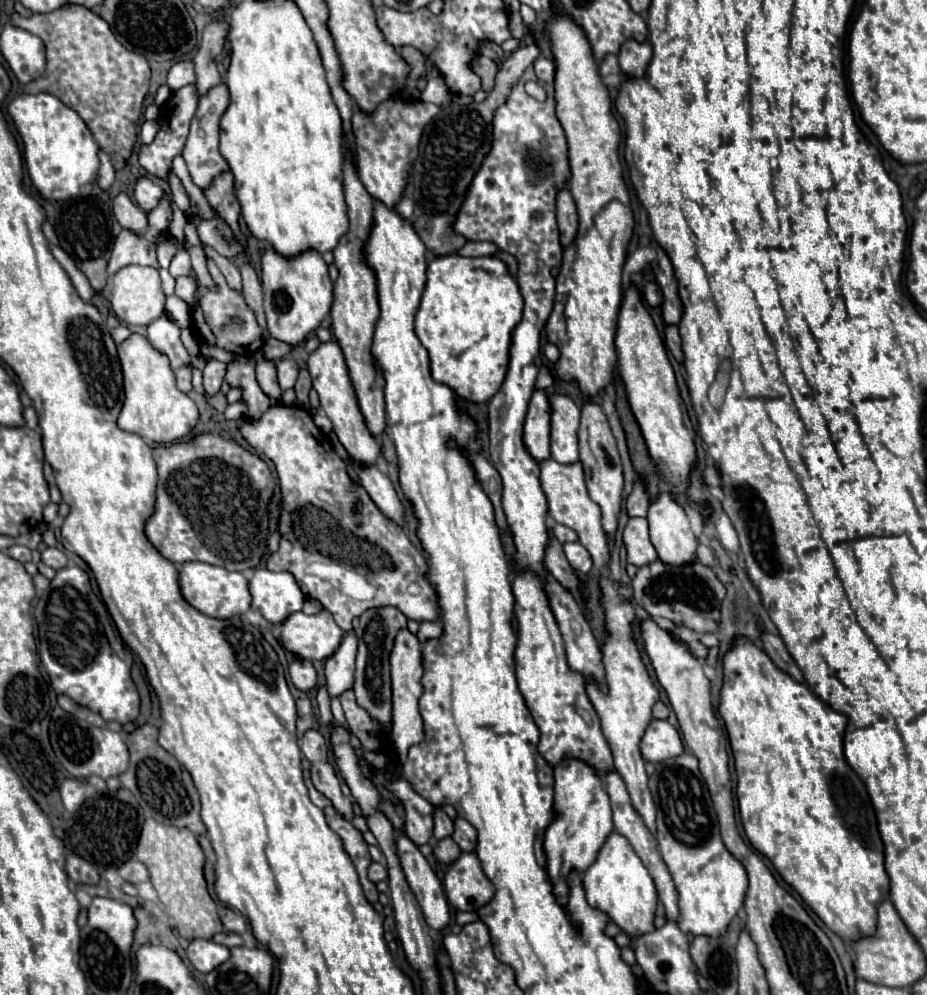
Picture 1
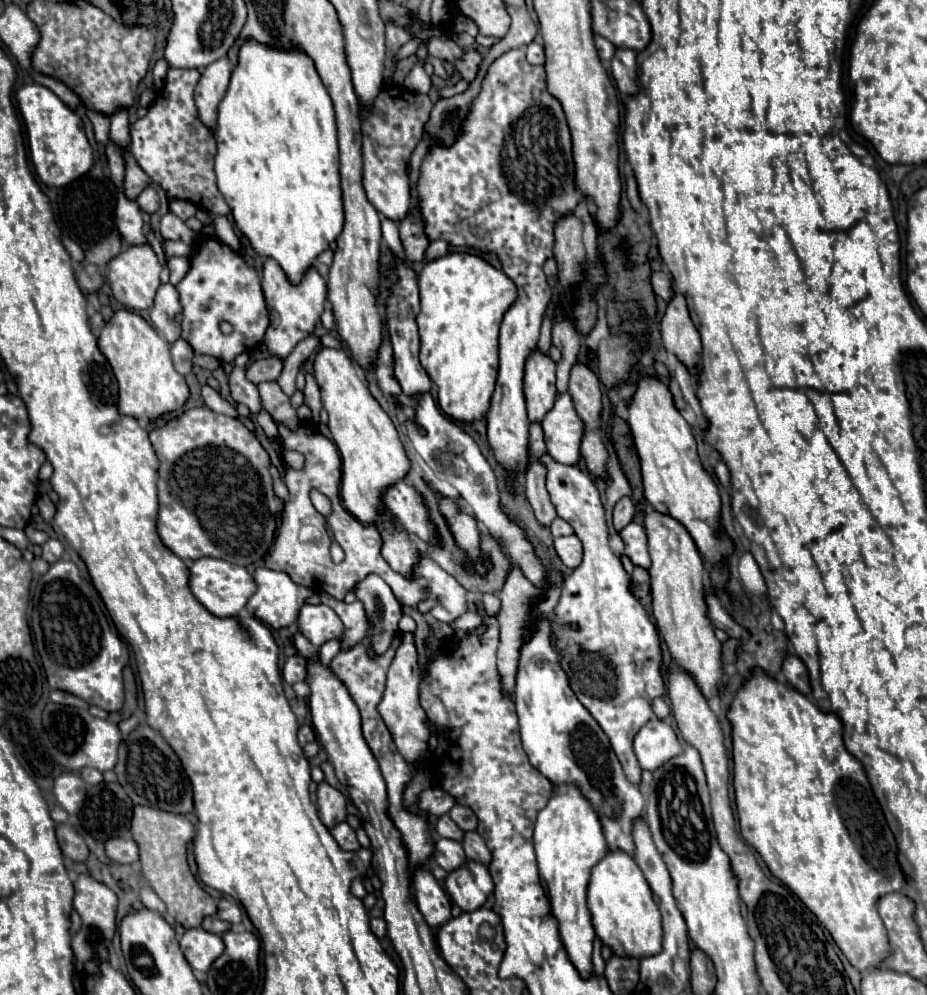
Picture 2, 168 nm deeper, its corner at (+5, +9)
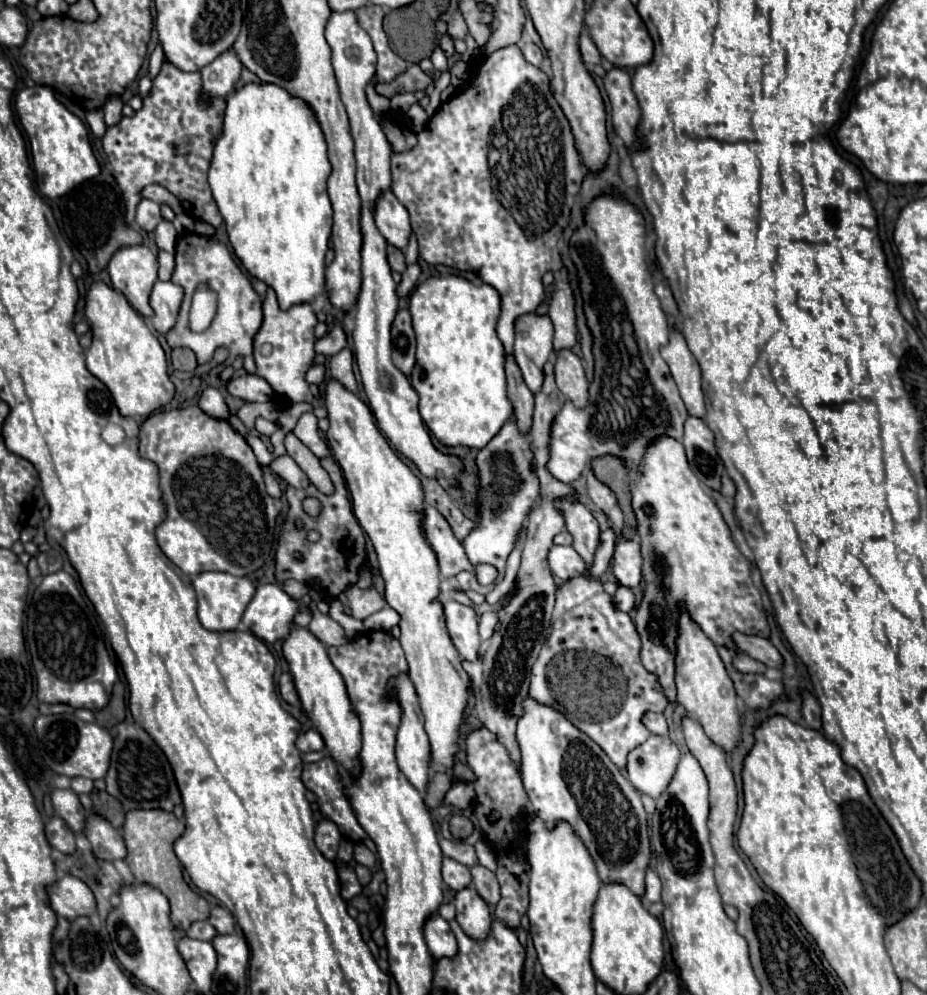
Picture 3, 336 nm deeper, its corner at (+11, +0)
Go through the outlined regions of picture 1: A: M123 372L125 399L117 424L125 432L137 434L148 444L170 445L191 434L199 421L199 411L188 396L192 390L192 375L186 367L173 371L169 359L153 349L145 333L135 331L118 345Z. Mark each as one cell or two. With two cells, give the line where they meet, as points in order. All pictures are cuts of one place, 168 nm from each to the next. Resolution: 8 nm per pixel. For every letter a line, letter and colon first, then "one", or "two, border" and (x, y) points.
A: two, border (174, 371), (176, 387), (183, 393), (188, 394)

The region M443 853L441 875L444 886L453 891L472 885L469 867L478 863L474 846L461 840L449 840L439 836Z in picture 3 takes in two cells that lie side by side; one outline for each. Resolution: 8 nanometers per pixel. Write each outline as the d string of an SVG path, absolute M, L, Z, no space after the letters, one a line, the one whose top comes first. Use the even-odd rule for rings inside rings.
M439 836L439 845L442 849L443 857L453 858L454 861L468 867L478 863L474 846L464 841L449 840Z
M443 857L441 875L444 886L453 891L462 890L462 888L472 885L469 867L454 861L453 858Z

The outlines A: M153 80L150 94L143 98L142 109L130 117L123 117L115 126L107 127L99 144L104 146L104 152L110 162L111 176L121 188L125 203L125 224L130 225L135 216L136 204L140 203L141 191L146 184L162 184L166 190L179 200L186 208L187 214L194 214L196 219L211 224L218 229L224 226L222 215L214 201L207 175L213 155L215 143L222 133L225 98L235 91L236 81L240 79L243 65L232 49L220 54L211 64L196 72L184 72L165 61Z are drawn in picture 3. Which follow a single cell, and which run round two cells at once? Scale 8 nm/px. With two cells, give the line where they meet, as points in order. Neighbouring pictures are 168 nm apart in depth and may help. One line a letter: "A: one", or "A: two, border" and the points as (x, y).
A: two, border (199, 70), (201, 95), (206, 100), (212, 98), (224, 99)

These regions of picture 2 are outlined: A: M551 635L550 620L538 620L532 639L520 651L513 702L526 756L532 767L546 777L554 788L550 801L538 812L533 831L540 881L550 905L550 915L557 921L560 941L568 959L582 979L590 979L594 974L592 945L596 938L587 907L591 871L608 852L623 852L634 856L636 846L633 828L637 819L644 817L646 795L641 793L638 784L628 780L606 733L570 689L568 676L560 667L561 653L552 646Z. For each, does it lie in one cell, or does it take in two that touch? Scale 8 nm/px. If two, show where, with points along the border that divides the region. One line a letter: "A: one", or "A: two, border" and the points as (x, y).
A: two, border (554, 788), (565, 783), (572, 784), (579, 791), (595, 813), (609, 851)

